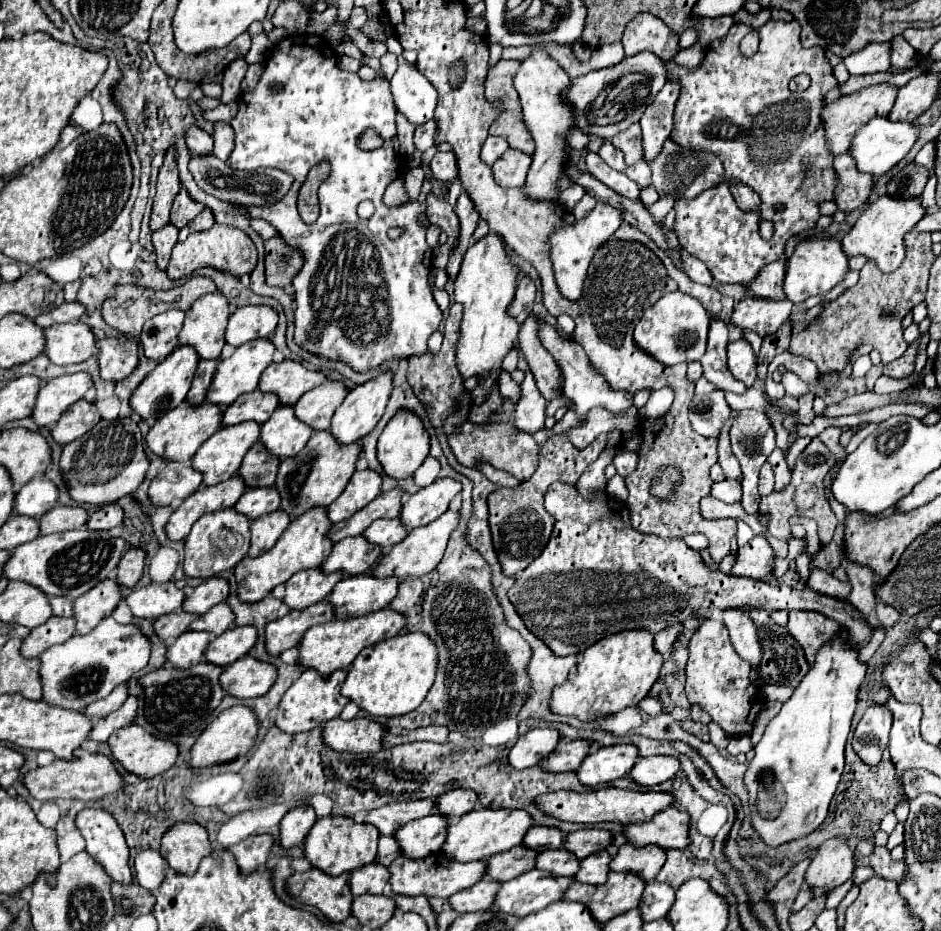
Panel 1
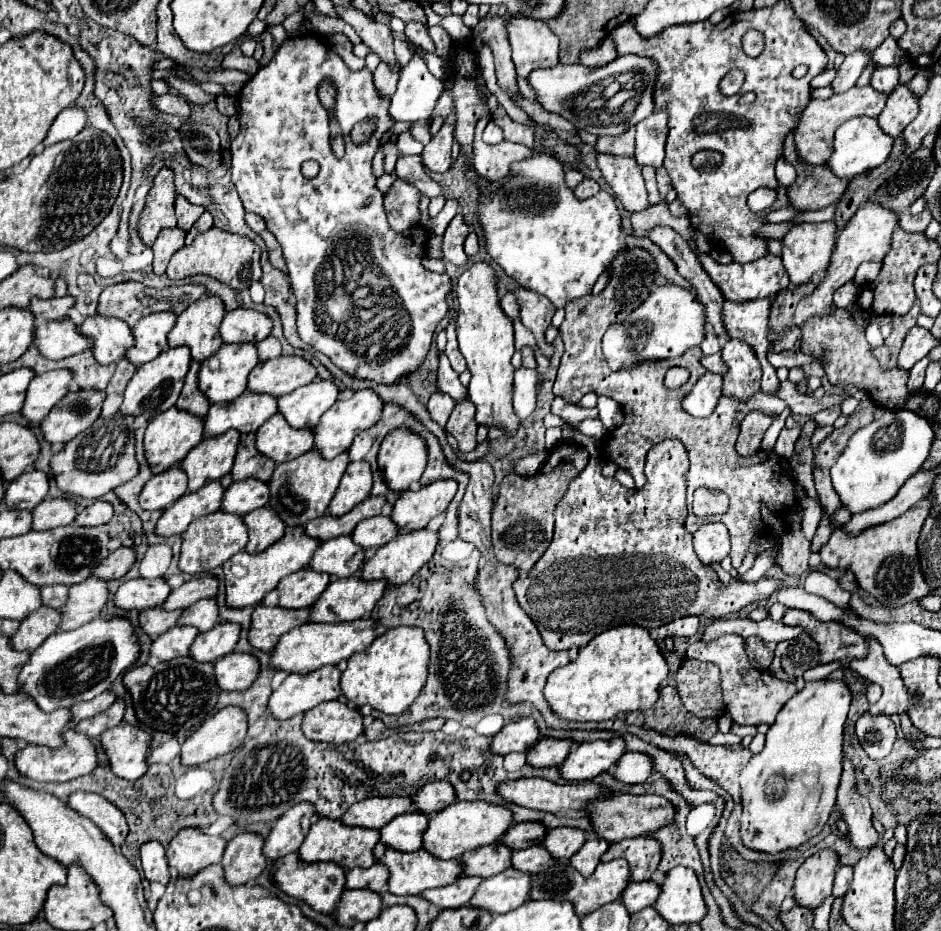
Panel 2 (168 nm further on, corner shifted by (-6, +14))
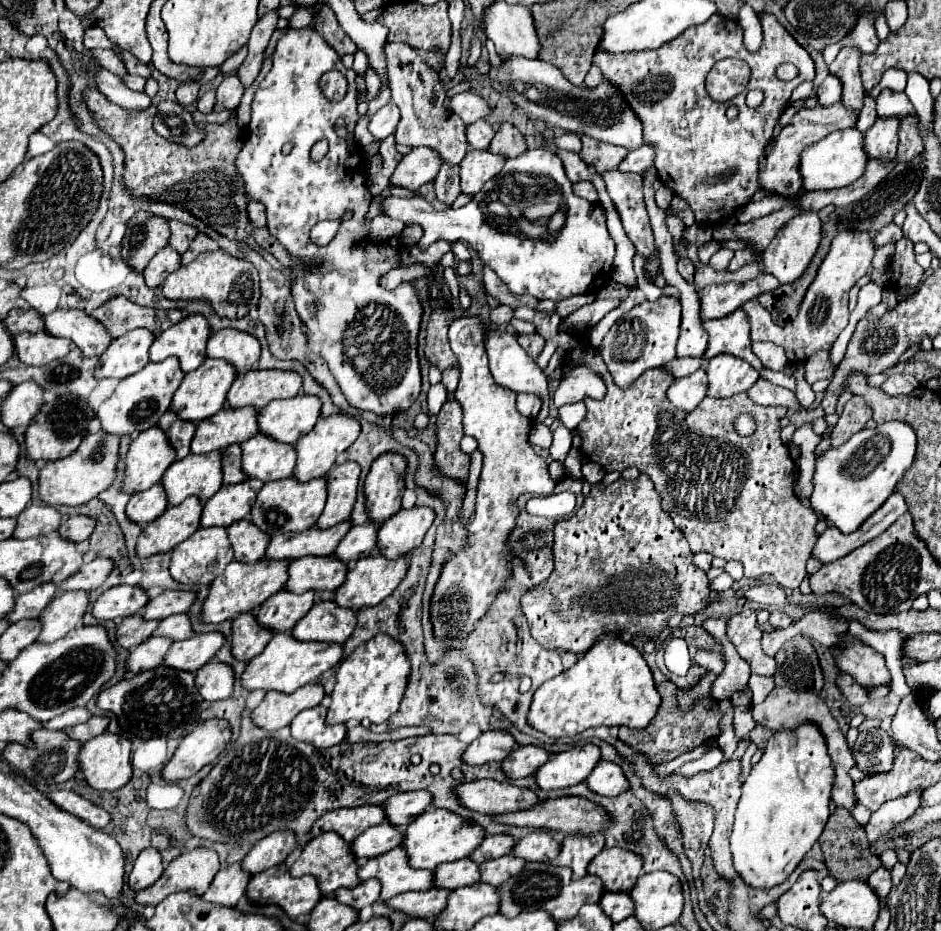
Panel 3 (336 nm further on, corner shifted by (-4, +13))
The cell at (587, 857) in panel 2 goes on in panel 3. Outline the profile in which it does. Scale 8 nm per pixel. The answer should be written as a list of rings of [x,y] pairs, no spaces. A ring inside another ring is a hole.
[[[594,833],[590,837],[576,837],[568,835],[562,841],[560,855],[552,861],[552,865],[566,865],[574,871],[574,879],[582,879],[590,861],[604,849],[604,835]]]

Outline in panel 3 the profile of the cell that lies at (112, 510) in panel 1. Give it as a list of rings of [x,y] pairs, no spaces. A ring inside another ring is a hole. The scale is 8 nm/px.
[[[72,515],[58,529],[58,533],[70,541],[84,541],[90,537],[92,531],[94,531],[94,521],[90,521],[90,517],[86,515]]]

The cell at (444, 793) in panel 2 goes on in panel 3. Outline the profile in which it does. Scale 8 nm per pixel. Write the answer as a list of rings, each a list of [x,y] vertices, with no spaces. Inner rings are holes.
[[[420,789],[396,793],[388,797],[388,801],[382,803],[388,821],[400,829],[410,825],[410,821],[414,821],[414,817],[418,817],[418,813],[424,813],[430,805],[432,805],[430,793],[420,791]]]

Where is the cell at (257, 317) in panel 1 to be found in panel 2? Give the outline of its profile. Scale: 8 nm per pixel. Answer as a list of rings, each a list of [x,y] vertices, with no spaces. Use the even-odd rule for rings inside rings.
[[[232,310],[224,316],[220,338],[224,344],[258,344],[272,332],[272,320],[256,310]]]

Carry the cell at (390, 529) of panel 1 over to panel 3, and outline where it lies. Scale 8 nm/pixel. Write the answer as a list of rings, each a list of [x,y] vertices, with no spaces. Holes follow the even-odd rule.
[[[364,523],[364,525],[354,525],[354,529],[346,533],[334,555],[350,563],[358,561],[360,557],[372,555],[376,551],[378,551],[378,529],[374,523]]]

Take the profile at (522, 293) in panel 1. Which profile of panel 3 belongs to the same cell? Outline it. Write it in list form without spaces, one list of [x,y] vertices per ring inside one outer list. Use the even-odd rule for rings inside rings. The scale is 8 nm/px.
[[[498,305],[498,307],[492,309],[492,313],[490,313],[490,321],[492,321],[494,325],[508,325],[512,317],[514,317],[514,309],[508,307],[508,305]]]

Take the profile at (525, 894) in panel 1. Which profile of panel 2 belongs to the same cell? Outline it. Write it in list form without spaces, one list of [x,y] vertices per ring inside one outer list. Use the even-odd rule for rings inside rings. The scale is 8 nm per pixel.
[[[508,868],[488,880],[482,880],[468,906],[490,914],[506,914],[528,900],[530,874]]]

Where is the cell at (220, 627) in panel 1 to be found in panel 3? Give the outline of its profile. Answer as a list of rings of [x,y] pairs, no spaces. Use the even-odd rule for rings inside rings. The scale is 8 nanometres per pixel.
[[[176,613],[170,615],[166,619],[160,621],[158,629],[154,631],[154,635],[164,635],[170,637],[174,641],[182,641],[182,639],[190,639],[194,637],[194,629],[192,629],[192,621],[186,613]]]

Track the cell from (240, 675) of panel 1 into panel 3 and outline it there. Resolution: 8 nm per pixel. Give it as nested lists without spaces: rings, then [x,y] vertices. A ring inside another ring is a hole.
[[[212,659],[196,671],[196,683],[206,701],[228,699],[234,691],[234,669],[218,659]]]

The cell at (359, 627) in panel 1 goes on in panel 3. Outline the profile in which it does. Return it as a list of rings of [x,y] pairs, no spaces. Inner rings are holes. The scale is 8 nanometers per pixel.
[[[276,633],[272,641],[266,645],[266,649],[252,661],[248,661],[248,667],[242,673],[242,685],[248,691],[264,689],[292,693],[306,683],[314,683],[322,673],[336,667],[342,659],[342,645],[330,645],[324,641],[294,641],[290,633]]]

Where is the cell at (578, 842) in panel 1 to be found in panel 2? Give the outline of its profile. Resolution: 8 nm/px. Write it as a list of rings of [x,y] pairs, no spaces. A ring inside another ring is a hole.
[[[554,828],[548,830],[542,844],[548,850],[552,858],[558,862],[568,862],[568,858],[580,850],[580,844],[584,844],[584,832],[576,828]]]

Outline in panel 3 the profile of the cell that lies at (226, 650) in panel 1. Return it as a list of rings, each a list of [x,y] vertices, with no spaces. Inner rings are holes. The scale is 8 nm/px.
[[[220,631],[198,633],[186,641],[176,641],[164,657],[164,665],[182,671],[198,671],[204,667],[224,645],[224,635]]]

